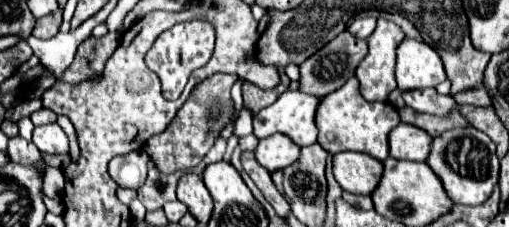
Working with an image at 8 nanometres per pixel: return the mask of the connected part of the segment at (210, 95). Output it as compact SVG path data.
M226 73L212 75L212 79L200 83L200 87L194 87L188 101L176 113L176 119L172 119L166 131L148 139L146 153L162 173L174 173L174 171L196 167L200 159L208 153L212 143L216 141L218 131L226 123L230 123L234 113L234 103L230 99L230 77L238 77L238 75L226 75Z

